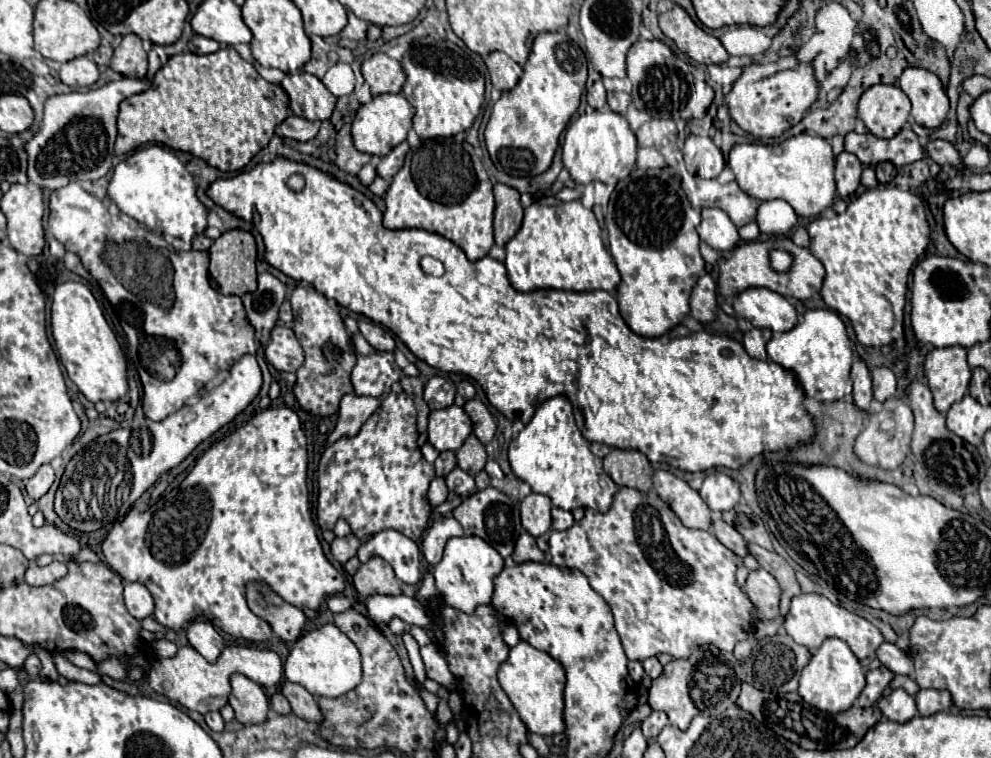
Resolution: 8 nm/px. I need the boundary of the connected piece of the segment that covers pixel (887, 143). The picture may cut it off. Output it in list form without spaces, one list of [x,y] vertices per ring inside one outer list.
[[[901,130],[893,138],[877,138],[873,134],[849,132],[845,136],[845,150],[855,154],[863,166],[875,168],[881,162],[893,162],[897,168],[921,160],[925,154],[921,150],[919,138],[913,130]]]

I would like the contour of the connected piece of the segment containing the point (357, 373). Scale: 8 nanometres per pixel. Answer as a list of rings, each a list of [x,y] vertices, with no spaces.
[[[361,334],[353,336],[357,364],[351,372],[351,384],[359,396],[381,398],[391,392],[391,384],[401,378],[401,370],[395,366],[393,352],[375,350]]]

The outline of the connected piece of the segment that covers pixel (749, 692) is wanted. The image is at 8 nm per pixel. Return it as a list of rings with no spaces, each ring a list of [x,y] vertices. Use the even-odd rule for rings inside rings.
[[[743,684],[743,690],[737,698],[737,706],[741,706],[745,712],[751,712],[759,722],[763,720],[763,706],[765,706],[765,694],[749,684]]]

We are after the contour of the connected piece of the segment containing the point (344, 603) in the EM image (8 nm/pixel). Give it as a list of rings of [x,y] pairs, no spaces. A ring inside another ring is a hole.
[[[331,596],[327,599],[327,607],[333,613],[341,613],[350,608],[357,600],[345,596]]]

